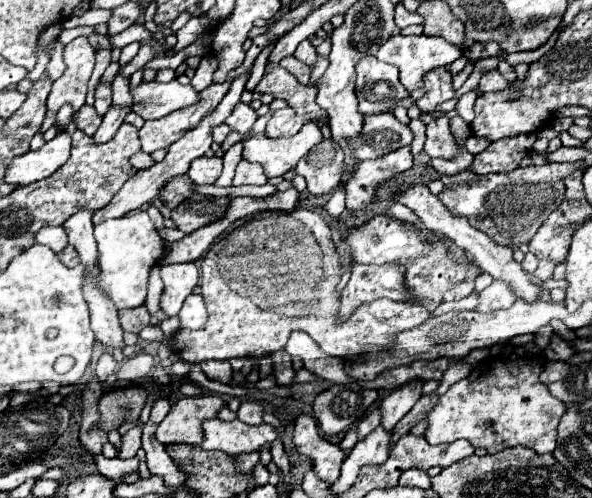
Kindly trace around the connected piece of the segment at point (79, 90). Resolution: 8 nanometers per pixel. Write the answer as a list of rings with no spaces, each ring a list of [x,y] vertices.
[[[80,36],[64,46],[66,72],[52,84],[48,96],[46,120],[40,128],[42,132],[46,132],[50,126],[56,124],[56,112],[60,110],[60,106],[64,104],[72,104],[74,108],[84,106],[88,80],[94,70],[94,58],[96,58],[96,50],[90,46],[86,36]]]

